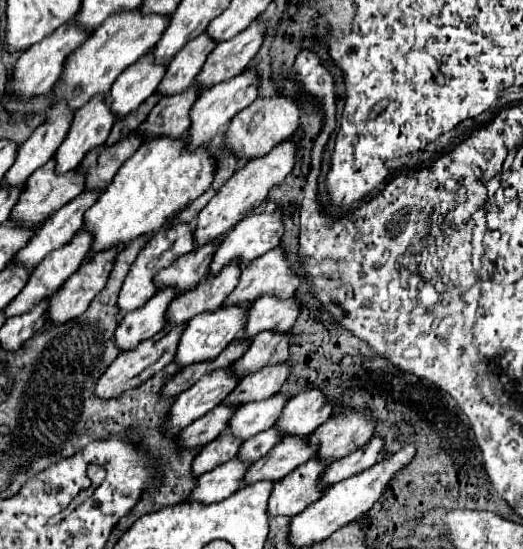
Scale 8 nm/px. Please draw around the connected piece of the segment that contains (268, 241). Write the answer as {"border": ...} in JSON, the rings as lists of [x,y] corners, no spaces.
{"border":[[[277,211],[247,215],[219,243],[209,265],[209,273],[217,275],[231,261],[241,261],[243,265],[253,261],[255,257],[265,255],[267,251],[277,247],[281,233],[281,215]]]}

